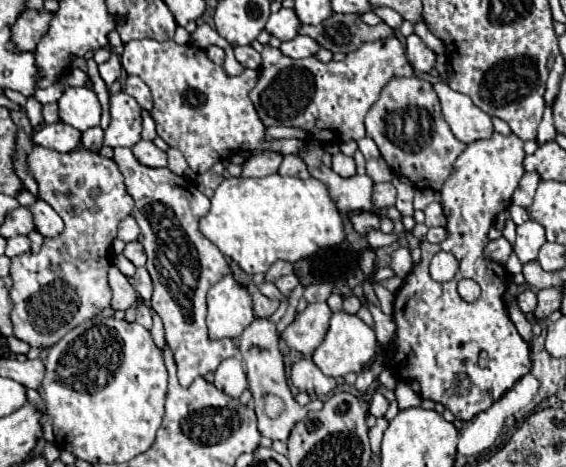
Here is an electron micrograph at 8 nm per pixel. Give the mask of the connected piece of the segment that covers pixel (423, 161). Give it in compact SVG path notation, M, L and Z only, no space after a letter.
M392 78L366 114L366 136L378 144L386 164L406 176L416 188L440 190L452 172L454 160L466 144L456 140L440 112L438 96L428 80Z

